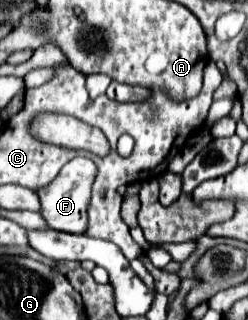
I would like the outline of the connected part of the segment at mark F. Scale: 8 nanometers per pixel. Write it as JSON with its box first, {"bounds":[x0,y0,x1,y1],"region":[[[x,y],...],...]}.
{"bounds":[37,157,97,233],"region":[[[75,157],[69,161],[59,175],[43,189],[37,189],[37,197],[41,199],[41,217],[47,221],[51,229],[65,231],[65,233],[83,233],[88,223],[87,206],[91,197],[91,187],[97,168],[87,157]]]}

